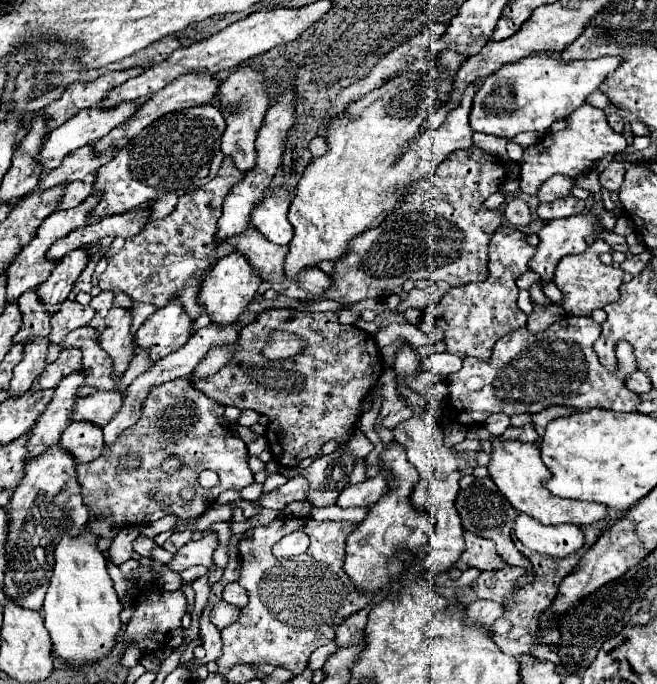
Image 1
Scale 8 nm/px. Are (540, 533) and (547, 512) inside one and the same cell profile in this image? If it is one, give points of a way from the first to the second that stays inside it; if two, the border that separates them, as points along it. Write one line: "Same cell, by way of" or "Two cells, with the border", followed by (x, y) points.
Two cells, with the border (519, 513), (529, 514), (536, 520), (541, 521), (542, 524), (555, 526), (570, 523), (581, 527)

